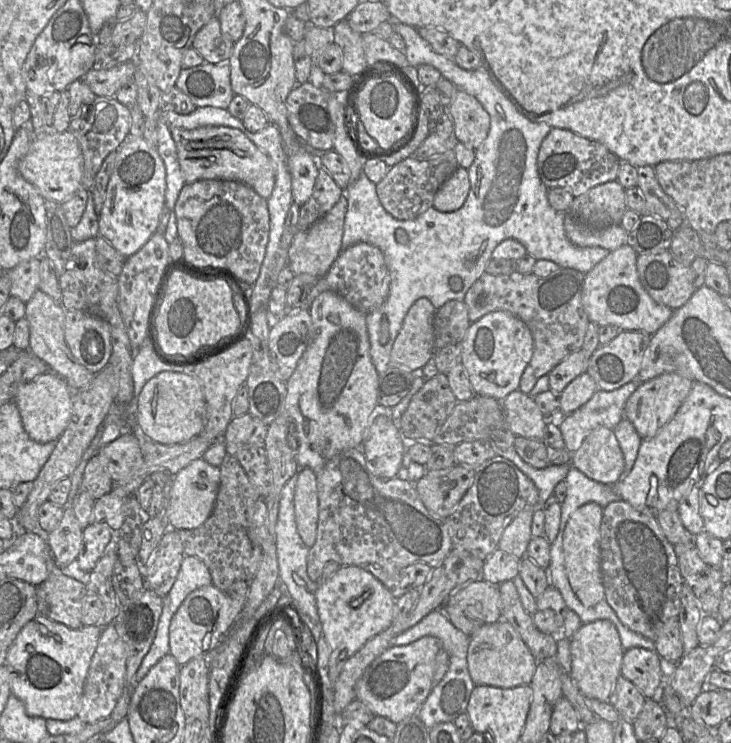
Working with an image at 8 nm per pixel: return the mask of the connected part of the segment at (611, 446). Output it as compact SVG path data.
M598 426L585 438L580 448L571 454L571 465L587 477L605 484L617 483L625 473L625 460L613 430Z

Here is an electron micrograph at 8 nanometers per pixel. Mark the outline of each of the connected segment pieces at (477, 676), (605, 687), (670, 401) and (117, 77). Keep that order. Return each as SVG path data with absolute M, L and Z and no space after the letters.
M503 619L495 623L484 623L472 633L467 662L475 686L487 685L503 689L530 685L538 664L519 633Z
M606 619L582 624L570 638L570 677L585 698L607 702L617 678L621 674L625 650L616 626Z
M664 373L643 382L627 400L625 418L635 427L642 439L655 436L677 413L692 390L694 381L677 373Z
M129 60L112 68L93 67L81 79L96 96L115 96L128 80L133 80L136 60Z

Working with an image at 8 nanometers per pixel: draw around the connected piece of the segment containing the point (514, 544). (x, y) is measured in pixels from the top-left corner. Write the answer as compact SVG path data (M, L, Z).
M525 507L505 528L498 548L521 560L526 557L526 551L532 536L532 519L536 507Z

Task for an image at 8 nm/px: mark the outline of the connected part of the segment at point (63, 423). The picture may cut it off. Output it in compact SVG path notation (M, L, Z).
M53 371L18 387L13 401L19 409L24 429L32 440L47 443L59 439L71 420L73 392L66 380Z

